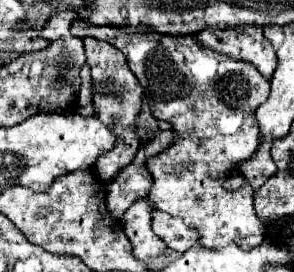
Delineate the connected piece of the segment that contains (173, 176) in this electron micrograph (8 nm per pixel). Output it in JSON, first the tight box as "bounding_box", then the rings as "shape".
{"bounding_box":[71,20,269,250],"shape":[[[75,20],[71,34],[105,40],[119,48],[143,86],[153,116],[173,124],[175,142],[171,148],[147,160],[153,176],[149,200],[155,208],[195,228],[199,232],[197,244],[203,248],[215,250],[231,242],[243,250],[259,246],[265,240],[265,224],[255,216],[253,190],[247,186],[227,190],[223,184],[225,176],[241,160],[251,158],[259,146],[259,128],[253,114],[269,96],[269,78],[245,60],[231,60],[231,56],[203,48],[197,36],[163,36],[151,30],[99,26],[87,20]]]}

